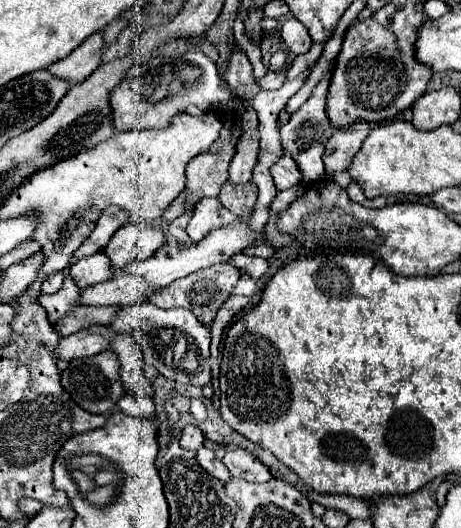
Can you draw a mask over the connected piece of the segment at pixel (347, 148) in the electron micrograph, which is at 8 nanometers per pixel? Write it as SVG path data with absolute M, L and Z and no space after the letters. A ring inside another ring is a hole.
M356 123L352 129L338 129L326 143L324 151L324 167L328 173L336 171L346 171L348 165L352 163L352 157L360 151L360 145L364 137L368 135L370 129L380 127L380 125L368 125L368 123Z

